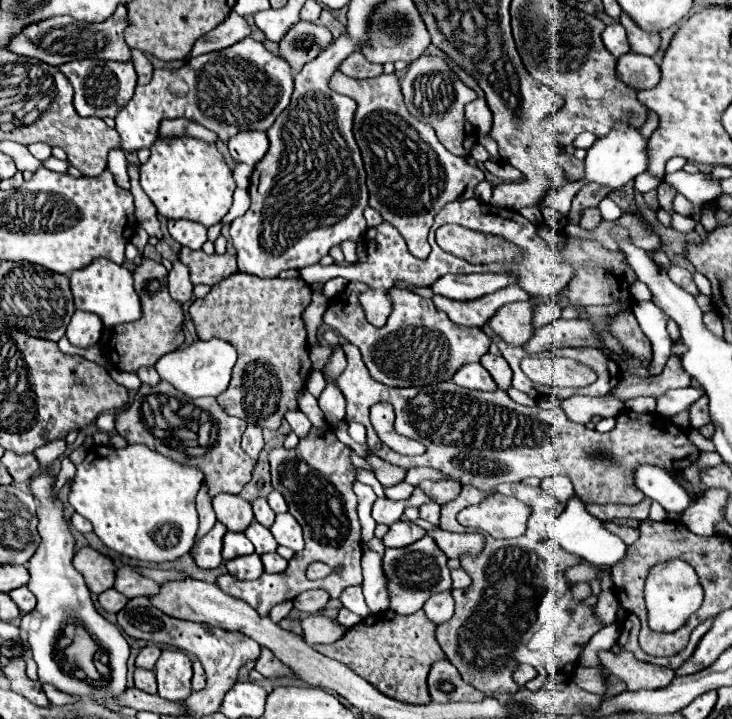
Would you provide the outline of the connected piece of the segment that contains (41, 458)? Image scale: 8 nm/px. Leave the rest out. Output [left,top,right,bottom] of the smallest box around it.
[34,439,66,467]

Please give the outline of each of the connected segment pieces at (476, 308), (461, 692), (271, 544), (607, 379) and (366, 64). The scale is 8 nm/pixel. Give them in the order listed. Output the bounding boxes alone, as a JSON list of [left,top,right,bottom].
[[434,285,528,327],[428,659,488,703],[244,521,278,555],[562,347,620,395],[340,53,382,79]]

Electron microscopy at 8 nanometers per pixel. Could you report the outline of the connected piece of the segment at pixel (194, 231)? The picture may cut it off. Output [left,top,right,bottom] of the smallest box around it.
[168,219,206,249]

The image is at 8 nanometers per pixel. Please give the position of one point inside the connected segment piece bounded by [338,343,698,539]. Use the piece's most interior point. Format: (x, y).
(481, 439)

